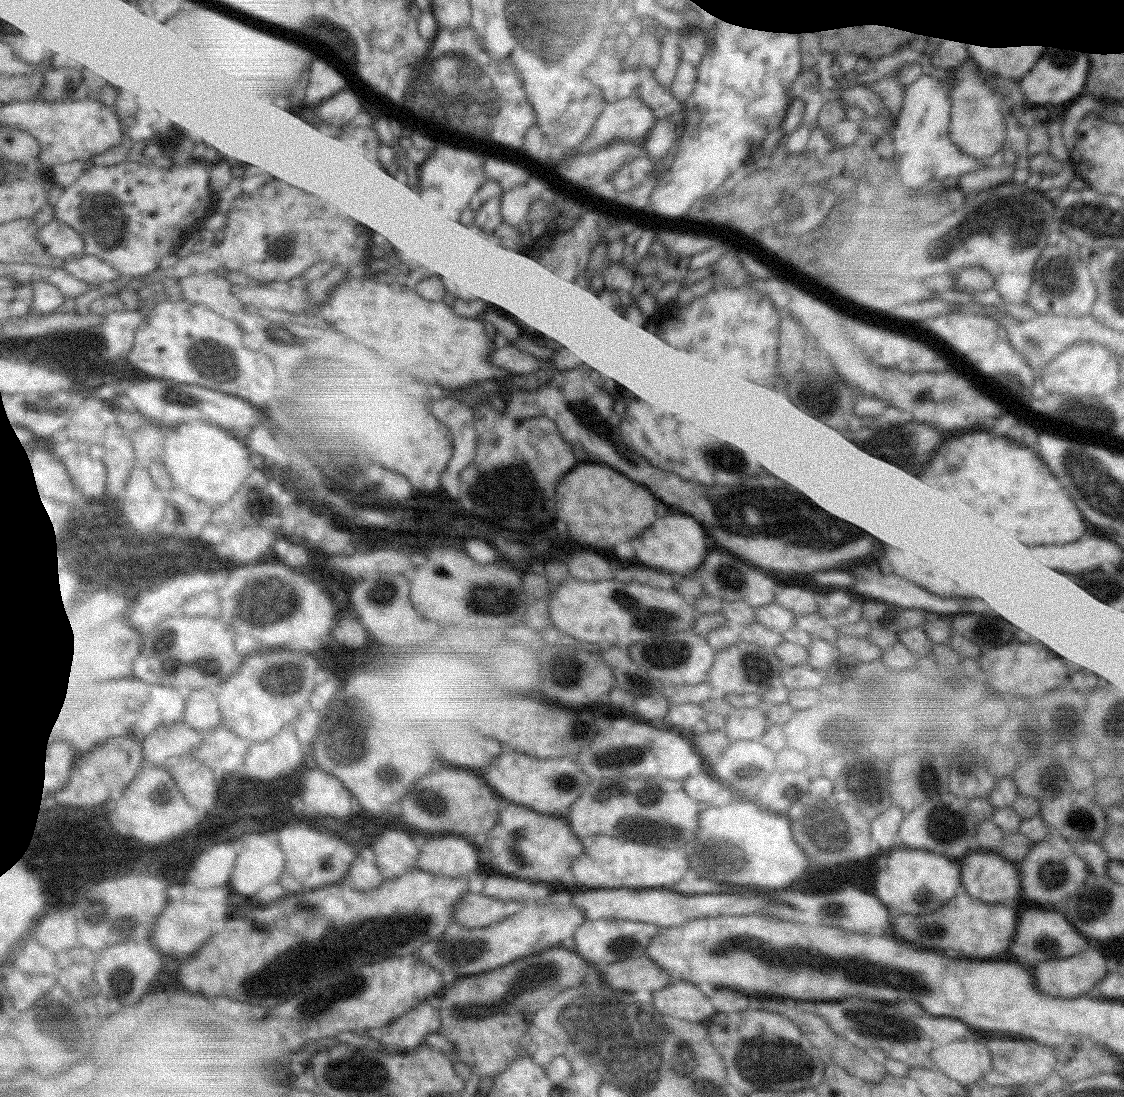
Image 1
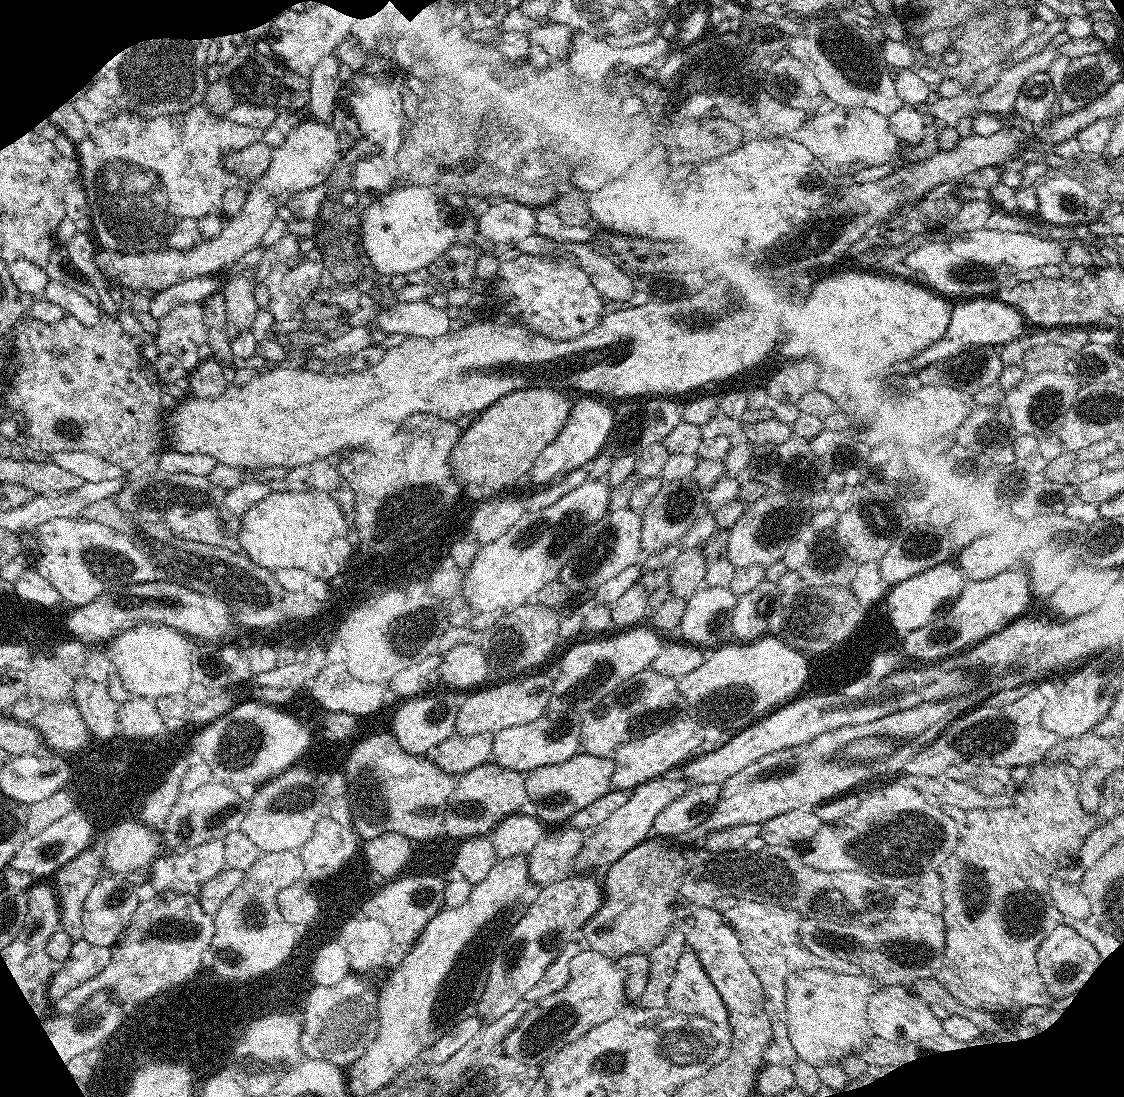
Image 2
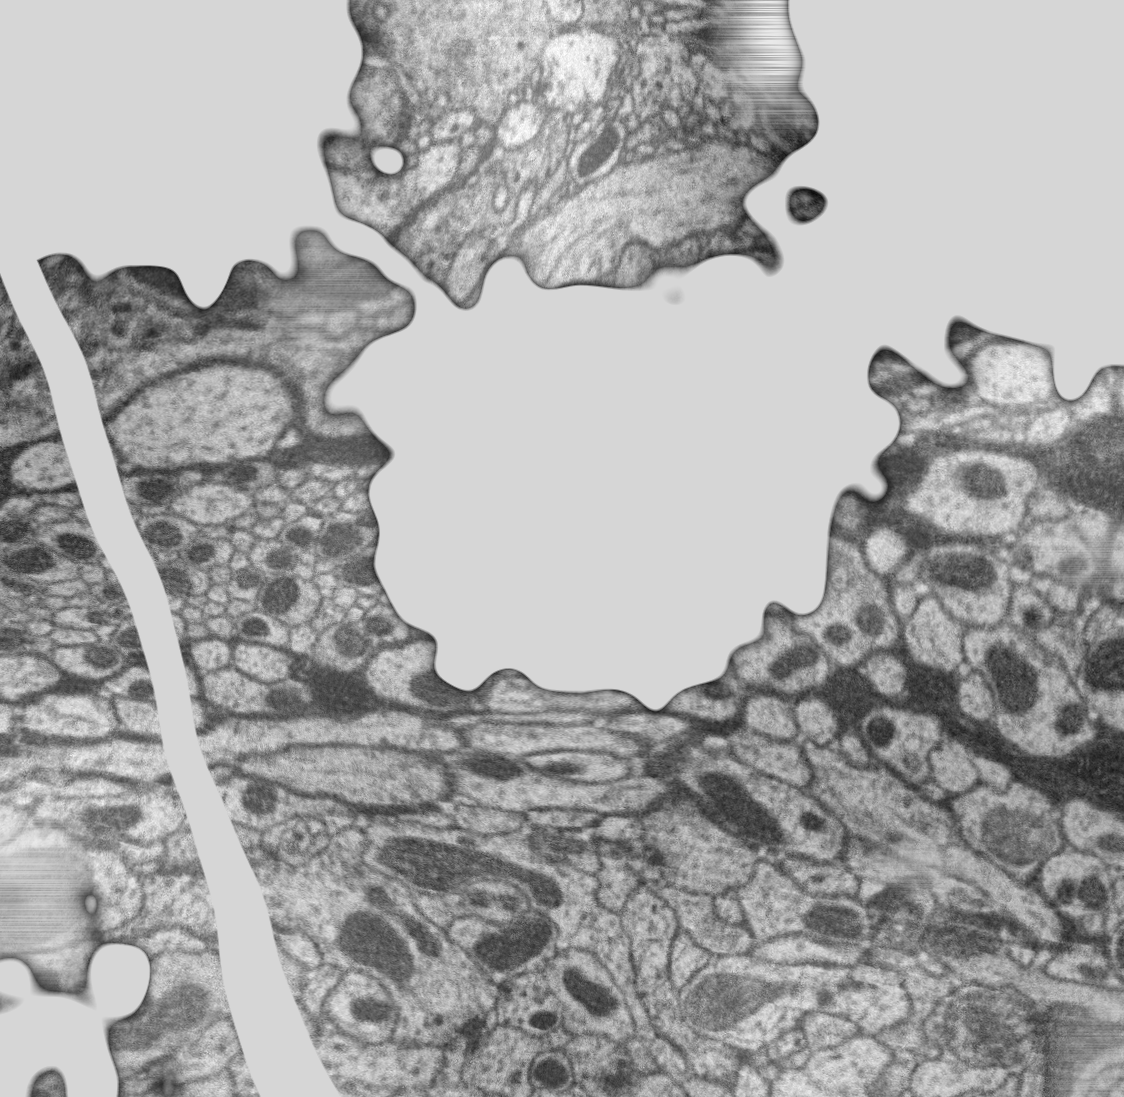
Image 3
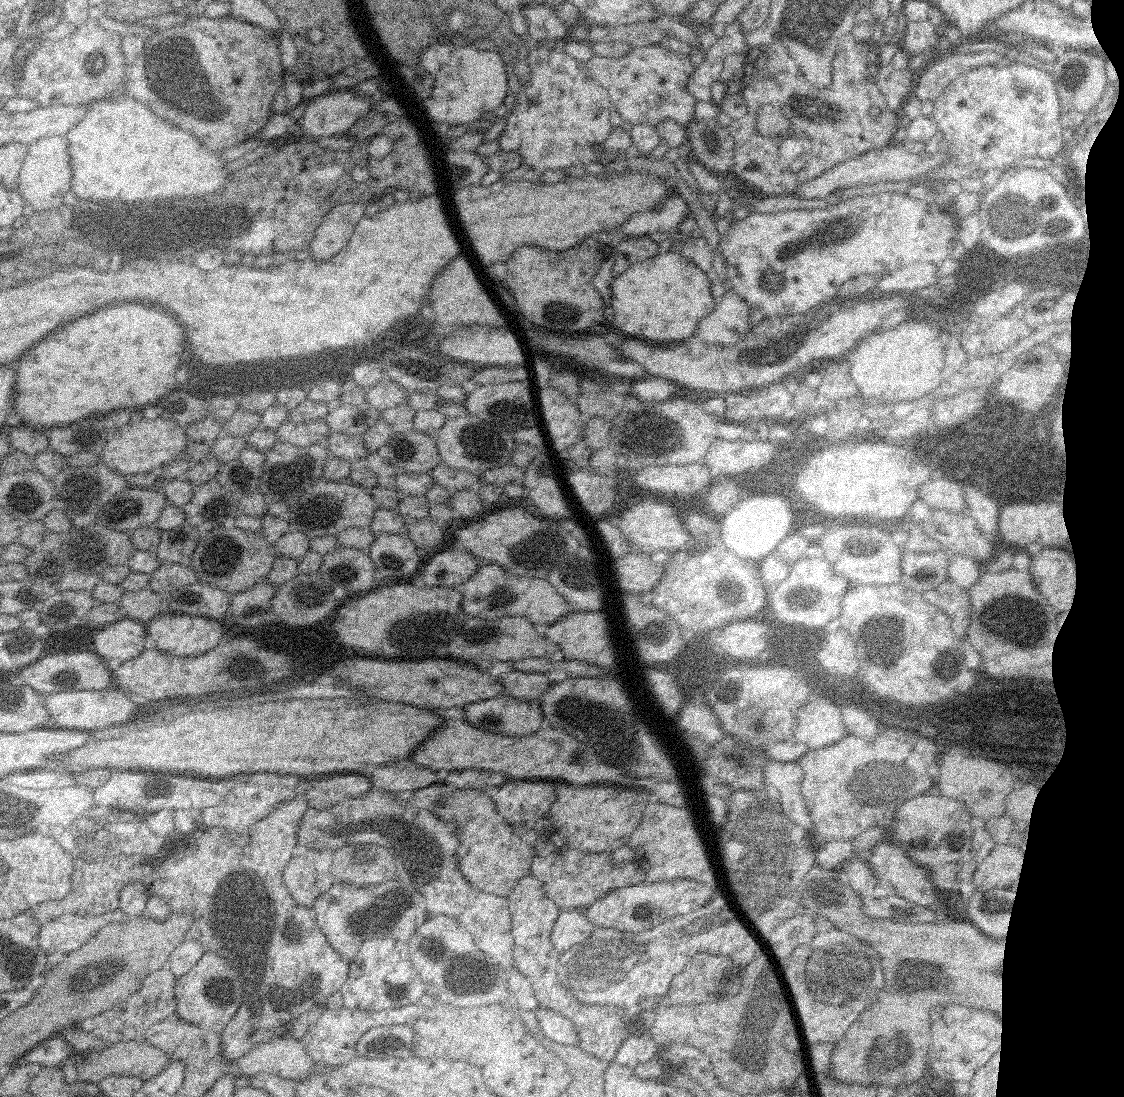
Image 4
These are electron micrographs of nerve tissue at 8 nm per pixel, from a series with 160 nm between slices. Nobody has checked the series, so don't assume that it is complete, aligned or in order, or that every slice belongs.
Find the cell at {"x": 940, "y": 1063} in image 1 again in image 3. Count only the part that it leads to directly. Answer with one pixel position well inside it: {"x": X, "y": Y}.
{"x": 157, "y": 812}

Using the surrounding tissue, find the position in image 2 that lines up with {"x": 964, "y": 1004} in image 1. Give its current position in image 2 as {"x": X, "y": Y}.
{"x": 1030, "y": 658}

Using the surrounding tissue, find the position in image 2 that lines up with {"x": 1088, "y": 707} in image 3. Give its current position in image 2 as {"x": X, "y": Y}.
{"x": 204, "y": 956}

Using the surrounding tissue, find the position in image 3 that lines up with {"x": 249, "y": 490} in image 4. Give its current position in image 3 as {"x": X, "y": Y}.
{"x": 319, "y": 553}

